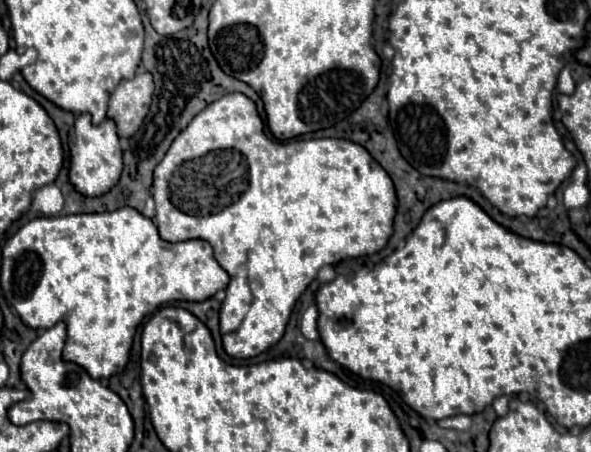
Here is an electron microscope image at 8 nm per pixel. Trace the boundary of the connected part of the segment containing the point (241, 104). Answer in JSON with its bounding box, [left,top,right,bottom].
[152,92,396,358]

